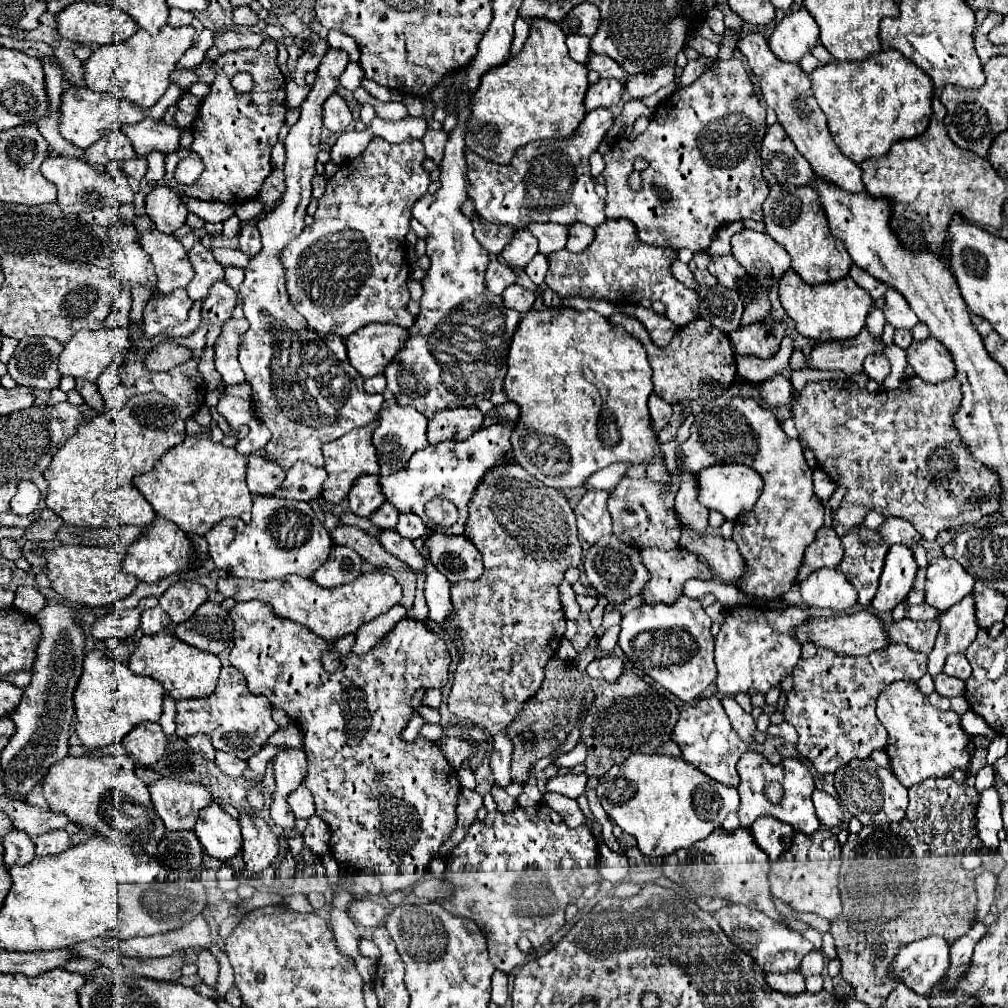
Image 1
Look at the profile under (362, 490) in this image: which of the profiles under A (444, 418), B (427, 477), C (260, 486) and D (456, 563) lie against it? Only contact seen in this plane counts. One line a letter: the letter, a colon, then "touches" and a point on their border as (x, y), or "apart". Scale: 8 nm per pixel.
A: apart
B: touches (381, 489)
C: apart
D: apart

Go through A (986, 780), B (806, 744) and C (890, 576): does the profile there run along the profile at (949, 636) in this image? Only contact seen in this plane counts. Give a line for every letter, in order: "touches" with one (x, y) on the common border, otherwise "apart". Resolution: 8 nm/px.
A: apart
B: touches (926, 664)
C: apart

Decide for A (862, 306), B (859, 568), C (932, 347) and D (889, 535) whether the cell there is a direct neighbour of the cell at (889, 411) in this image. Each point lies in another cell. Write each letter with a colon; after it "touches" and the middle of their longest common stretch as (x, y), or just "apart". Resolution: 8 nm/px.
A: apart
B: touches (855, 525)
C: touches (932, 382)
D: touches (909, 522)

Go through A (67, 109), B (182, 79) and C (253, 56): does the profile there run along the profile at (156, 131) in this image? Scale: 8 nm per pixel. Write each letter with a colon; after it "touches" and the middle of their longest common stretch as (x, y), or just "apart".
A: touches (141, 120)
B: apart
C: touches (172, 152)

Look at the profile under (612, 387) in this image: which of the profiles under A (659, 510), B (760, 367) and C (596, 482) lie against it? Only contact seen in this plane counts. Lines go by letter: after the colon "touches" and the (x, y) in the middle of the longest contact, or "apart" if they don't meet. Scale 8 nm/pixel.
A: touches (657, 482)
B: apart
C: touches (605, 467)

